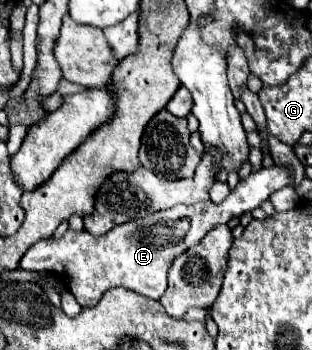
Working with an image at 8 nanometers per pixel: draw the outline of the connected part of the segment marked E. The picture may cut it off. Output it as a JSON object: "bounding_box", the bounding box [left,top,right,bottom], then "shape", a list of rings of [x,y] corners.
{"bounding_box":[20,168,292,308],"shape":[[[260,168],[246,180],[240,180],[238,186],[220,204],[214,204],[210,200],[194,206],[178,204],[168,210],[152,212],[144,218],[120,224],[104,236],[92,236],[86,230],[66,230],[66,234],[58,240],[44,238],[30,246],[20,260],[20,268],[58,276],[64,284],[68,284],[68,290],[84,308],[96,306],[100,296],[116,286],[124,286],[152,300],[160,300],[168,286],[168,270],[178,254],[198,244],[214,226],[226,224],[234,216],[242,216],[244,212],[260,208],[260,204],[268,200],[272,192],[292,184],[292,178],[288,176],[288,168]]]}

